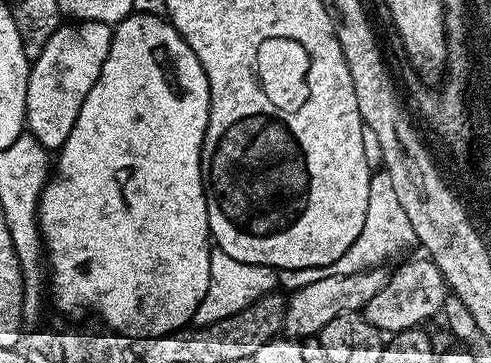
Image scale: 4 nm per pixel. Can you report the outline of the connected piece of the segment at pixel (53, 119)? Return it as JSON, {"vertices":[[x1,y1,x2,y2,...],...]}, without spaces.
{"vertices":[[80,21,75,25,61,25,46,41,46,49,36,59,31,60,26,85,26,131,34,136,50,153,59,152,64,146,66,137,70,137,70,129,74,129,74,121,78,121,78,113,82,109,82,101,86,101,86,93,94,89,94,81,98,81,98,73,102,73,102,65,106,65,106,57,110,53,113,28,106,23]]}

